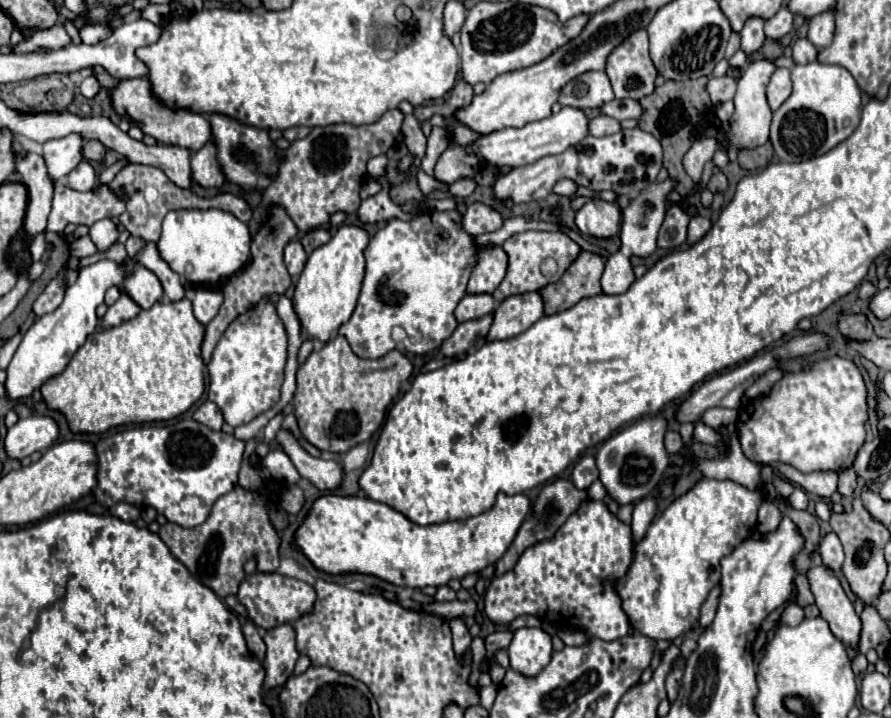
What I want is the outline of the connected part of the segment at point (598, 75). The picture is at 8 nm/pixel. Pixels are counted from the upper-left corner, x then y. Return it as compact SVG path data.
M588 71L572 79L560 91L558 101L568 107L586 109L586 107L602 107L614 99L608 75L604 71Z

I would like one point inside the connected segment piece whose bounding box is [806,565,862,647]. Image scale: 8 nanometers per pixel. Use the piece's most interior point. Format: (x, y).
(831, 599)

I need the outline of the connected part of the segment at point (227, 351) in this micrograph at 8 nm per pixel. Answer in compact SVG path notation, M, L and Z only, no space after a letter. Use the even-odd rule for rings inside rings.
M260 301L228 325L208 363L208 399L218 405L228 425L238 427L250 423L254 417L278 403L286 365L286 345L286 329L276 313L276 307L268 301Z

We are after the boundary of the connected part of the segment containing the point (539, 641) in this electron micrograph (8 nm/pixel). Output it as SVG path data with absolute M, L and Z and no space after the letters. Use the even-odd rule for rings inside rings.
M518 629L506 649L510 667L524 677L536 677L552 657L552 639L542 629Z

